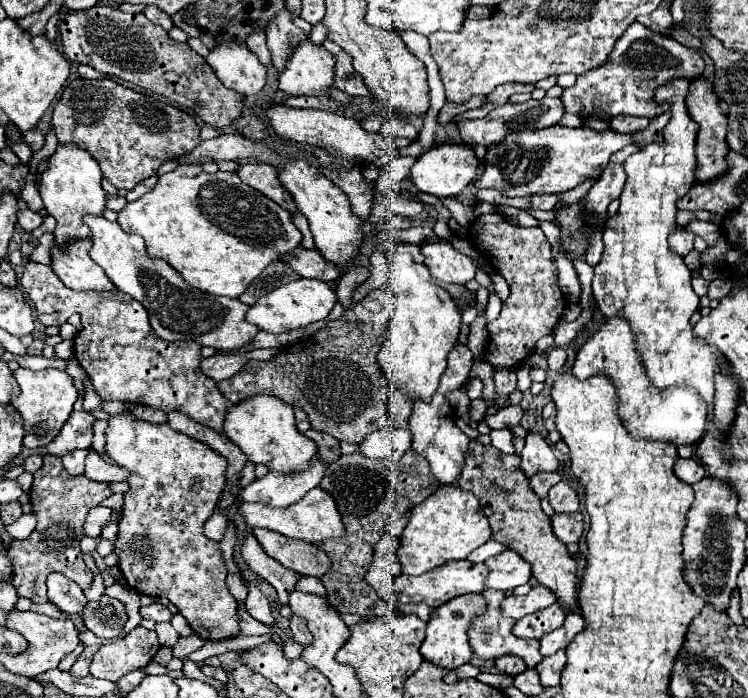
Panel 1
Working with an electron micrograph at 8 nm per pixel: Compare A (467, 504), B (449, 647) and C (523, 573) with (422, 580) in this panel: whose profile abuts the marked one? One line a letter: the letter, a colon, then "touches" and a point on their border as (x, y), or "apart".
A: touches (434, 566)
B: touches (457, 597)
C: touches (487, 575)

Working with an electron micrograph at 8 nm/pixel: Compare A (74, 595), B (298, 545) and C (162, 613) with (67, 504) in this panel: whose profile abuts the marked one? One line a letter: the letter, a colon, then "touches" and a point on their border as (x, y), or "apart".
A: touches (66, 577)
B: apart
C: apart

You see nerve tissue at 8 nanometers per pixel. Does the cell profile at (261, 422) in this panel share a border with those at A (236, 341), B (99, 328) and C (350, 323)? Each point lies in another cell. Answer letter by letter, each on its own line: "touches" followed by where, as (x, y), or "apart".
A: apart
B: touches (225, 416)
C: touches (266, 394)

